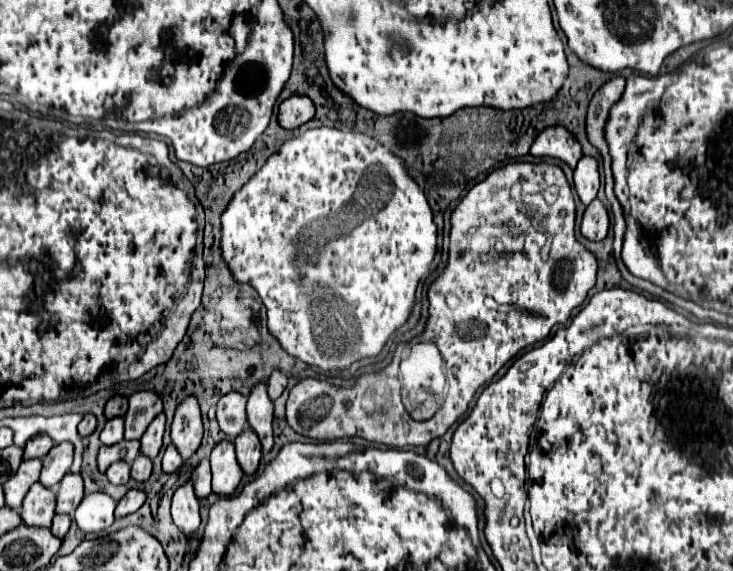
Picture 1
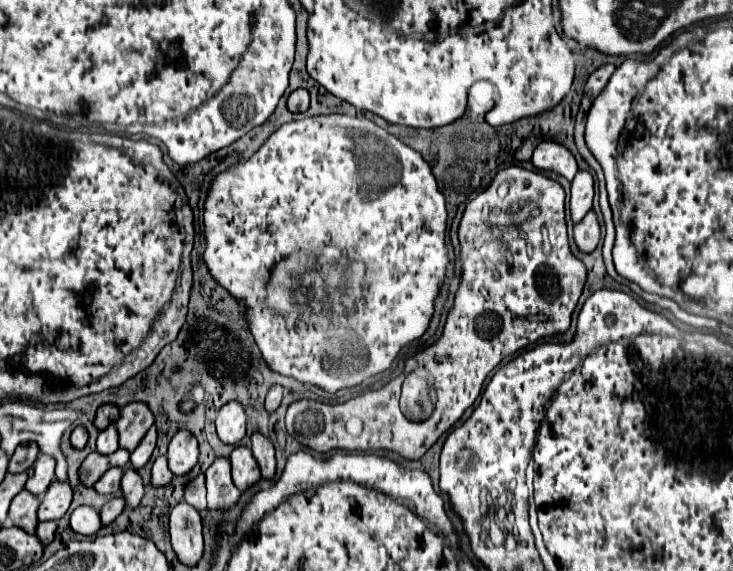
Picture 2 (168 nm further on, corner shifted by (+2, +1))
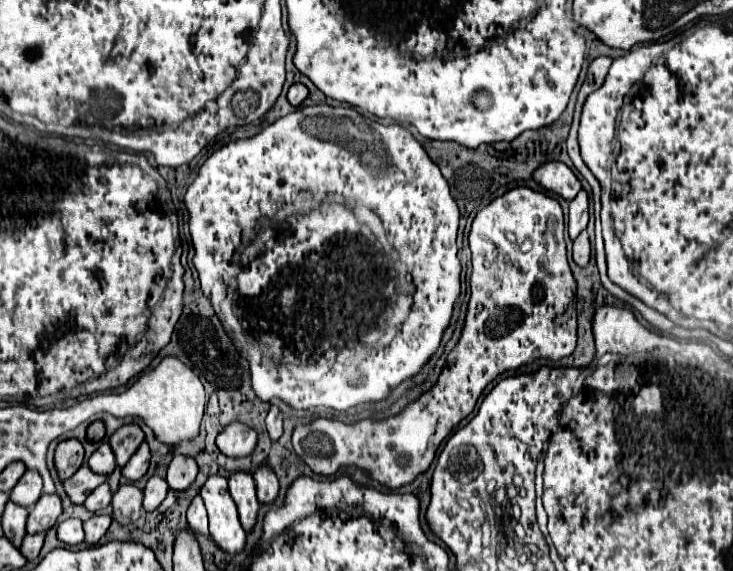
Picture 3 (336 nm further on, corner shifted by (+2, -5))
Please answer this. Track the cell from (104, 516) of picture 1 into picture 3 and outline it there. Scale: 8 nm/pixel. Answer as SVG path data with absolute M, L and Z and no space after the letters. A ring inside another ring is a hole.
M68 518L64 522L60 522L58 526L58 538L64 544L80 544L84 542L84 528L82 528L82 520L80 518Z

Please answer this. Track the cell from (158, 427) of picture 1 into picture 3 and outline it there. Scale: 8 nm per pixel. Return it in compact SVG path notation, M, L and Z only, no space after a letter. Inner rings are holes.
M144 442L136 452L134 456L128 460L128 464L122 468L122 474L130 480L130 482L136 482L140 480L146 470L150 466L150 448L148 448L148 442Z

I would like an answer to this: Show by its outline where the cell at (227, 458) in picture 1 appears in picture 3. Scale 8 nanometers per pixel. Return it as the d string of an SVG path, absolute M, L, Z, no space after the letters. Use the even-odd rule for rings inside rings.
M210 476L200 490L210 518L210 536L226 552L240 552L246 542L246 532L240 524L236 504L228 492L224 476Z

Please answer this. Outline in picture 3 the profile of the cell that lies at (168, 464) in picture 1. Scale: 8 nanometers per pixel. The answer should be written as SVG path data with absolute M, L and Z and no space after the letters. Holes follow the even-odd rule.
M152 476L144 488L144 510L152 510L152 508L156 510L156 506L160 506L166 494L168 494L166 480L160 476Z

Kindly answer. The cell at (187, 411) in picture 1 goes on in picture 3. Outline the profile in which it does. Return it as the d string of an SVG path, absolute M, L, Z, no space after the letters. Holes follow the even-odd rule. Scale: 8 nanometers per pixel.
M174 456L168 466L168 486L172 490L186 490L198 474L196 460L190 456Z

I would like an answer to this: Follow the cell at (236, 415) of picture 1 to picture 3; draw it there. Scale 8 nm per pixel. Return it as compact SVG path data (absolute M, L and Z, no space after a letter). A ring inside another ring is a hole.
M232 422L218 434L216 446L224 456L230 458L248 456L256 446L256 432L242 422Z

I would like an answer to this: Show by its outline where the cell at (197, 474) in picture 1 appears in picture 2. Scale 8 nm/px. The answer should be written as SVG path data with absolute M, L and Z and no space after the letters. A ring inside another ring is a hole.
M204 474L196 476L188 486L186 486L186 494L184 500L194 506L196 510L206 510L206 488L204 488Z

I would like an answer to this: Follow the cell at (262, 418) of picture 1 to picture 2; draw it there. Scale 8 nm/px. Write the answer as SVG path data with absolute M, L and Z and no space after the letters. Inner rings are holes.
M256 432L256 434L252 434L252 452L254 452L254 458L260 466L262 478L270 480L276 474L276 458L274 458L272 442Z

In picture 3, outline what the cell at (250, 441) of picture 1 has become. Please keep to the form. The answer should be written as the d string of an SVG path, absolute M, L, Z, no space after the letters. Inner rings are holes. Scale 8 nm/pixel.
M236 472L230 476L228 486L230 486L230 494L238 506L238 516L240 516L242 528L246 532L250 532L252 526L256 524L256 514L260 508L260 502L256 498L256 482L254 482L252 474Z

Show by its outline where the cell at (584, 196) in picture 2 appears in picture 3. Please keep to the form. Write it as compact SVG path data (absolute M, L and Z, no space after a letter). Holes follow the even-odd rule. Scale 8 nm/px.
M580 190L580 194L570 200L570 214L568 214L568 234L574 240L586 226L588 226L588 194Z

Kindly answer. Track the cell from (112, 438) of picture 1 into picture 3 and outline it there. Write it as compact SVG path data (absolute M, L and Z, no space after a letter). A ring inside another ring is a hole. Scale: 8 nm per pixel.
M108 442L100 444L100 448L90 456L88 466L92 470L96 470L96 474L112 474L112 470L116 468L116 458L114 458L114 452L108 446Z

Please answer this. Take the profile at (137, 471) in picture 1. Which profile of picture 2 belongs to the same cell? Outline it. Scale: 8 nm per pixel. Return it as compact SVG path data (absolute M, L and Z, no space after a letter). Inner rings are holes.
M134 468L124 470L120 488L122 488L122 498L126 502L126 508L136 508L144 496L144 484Z

